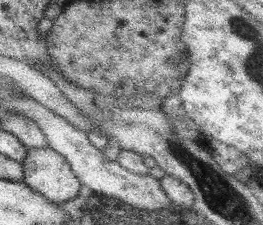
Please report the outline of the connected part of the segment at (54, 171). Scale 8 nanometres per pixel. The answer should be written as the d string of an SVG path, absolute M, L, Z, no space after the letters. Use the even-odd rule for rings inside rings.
M48 147L28 149L21 166L22 182L57 205L75 198L81 187L62 155Z

